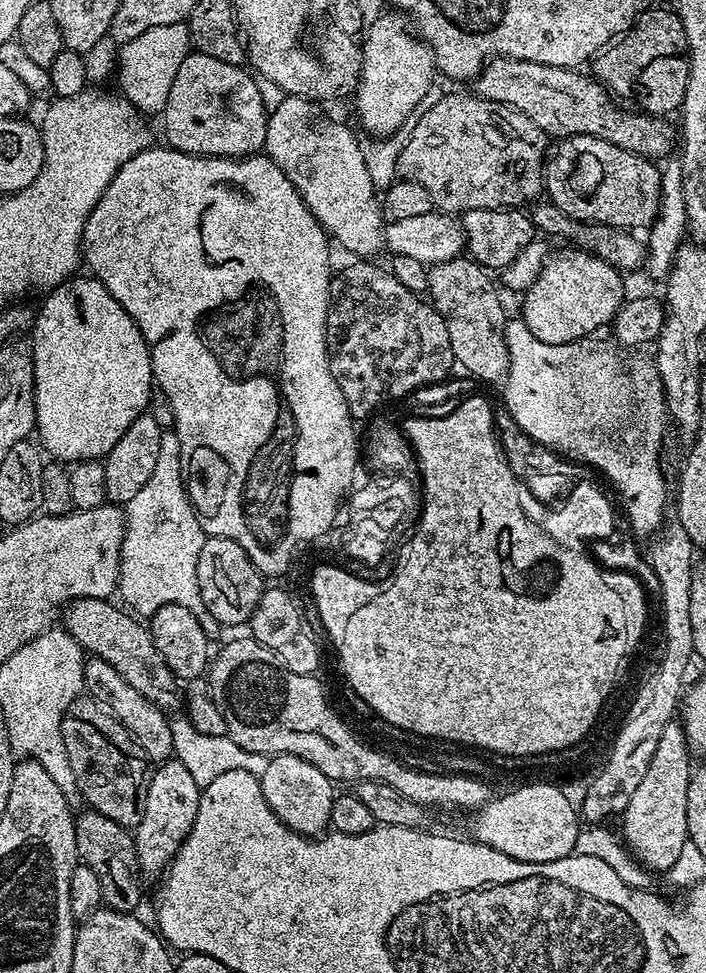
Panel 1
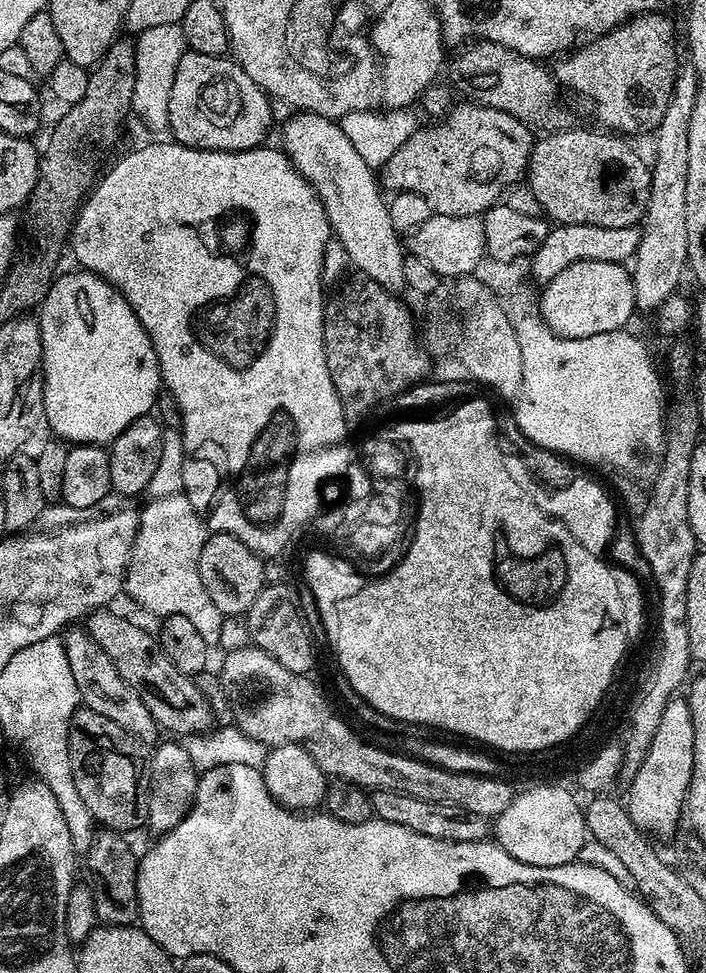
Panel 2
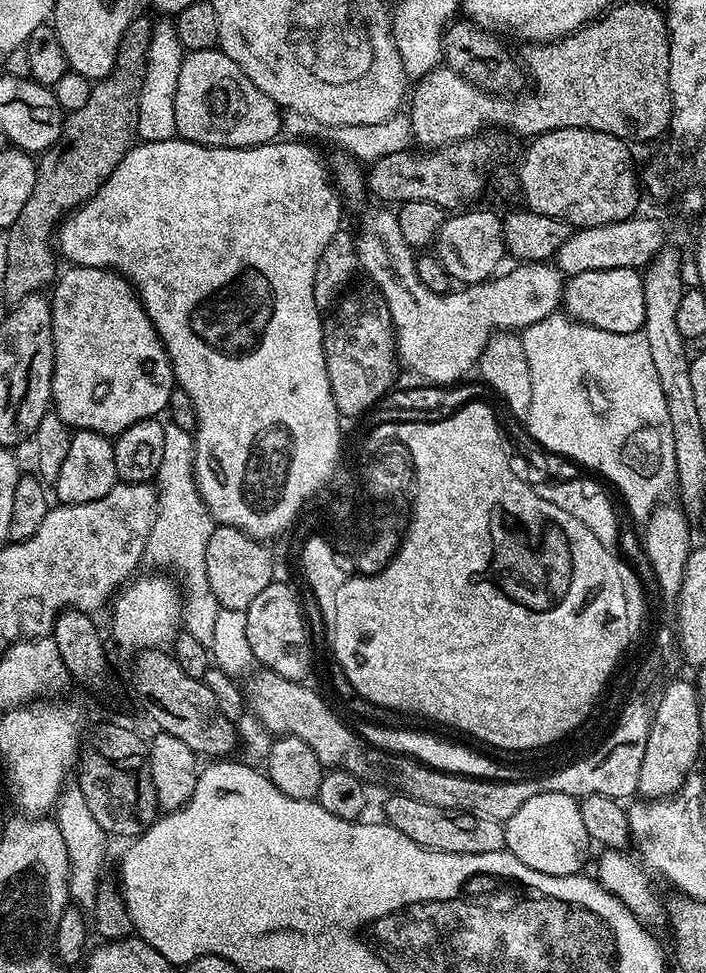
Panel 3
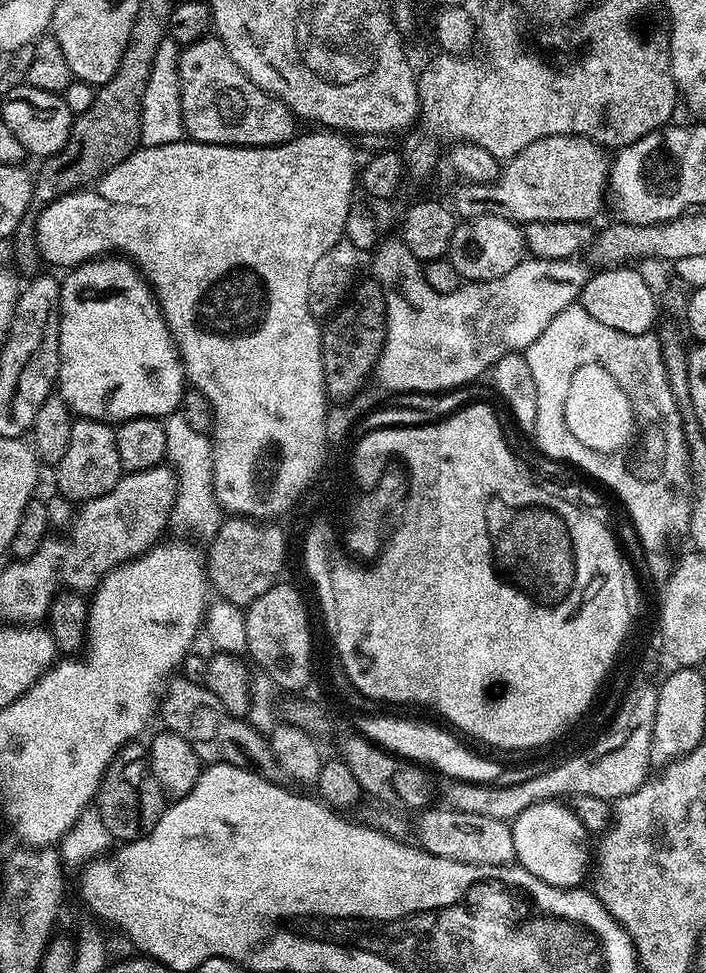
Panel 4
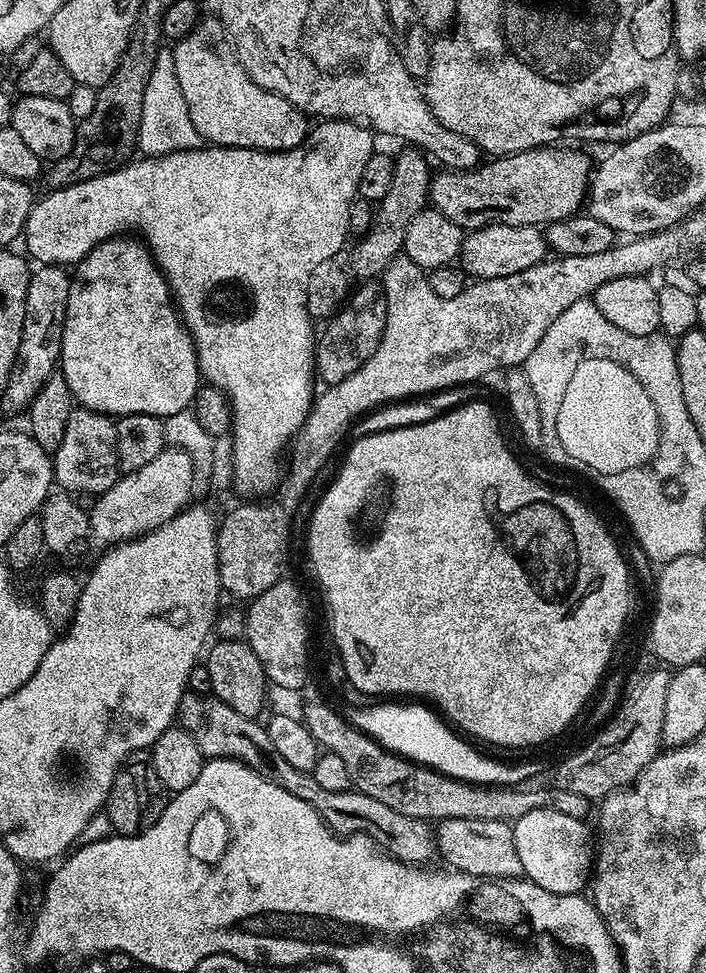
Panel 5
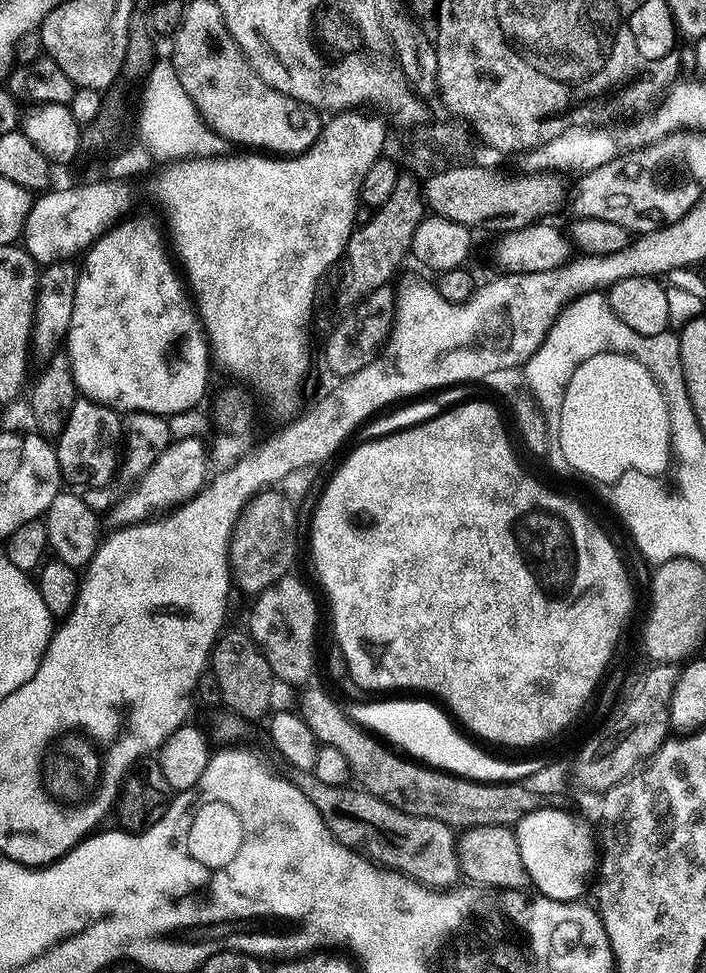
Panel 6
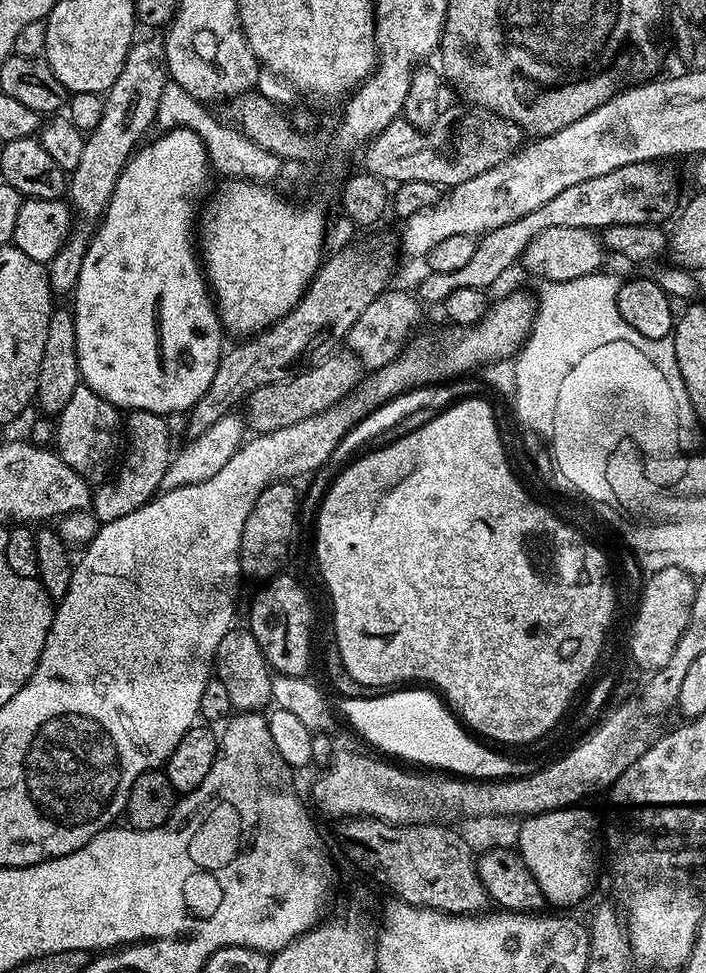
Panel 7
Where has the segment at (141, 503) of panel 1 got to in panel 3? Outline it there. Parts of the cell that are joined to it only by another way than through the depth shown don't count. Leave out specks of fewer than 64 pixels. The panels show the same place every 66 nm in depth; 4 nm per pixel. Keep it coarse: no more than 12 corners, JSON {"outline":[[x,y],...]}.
{"outline":[[164,424],[145,561],[182,576],[183,625],[208,648],[221,610],[206,545],[216,523],[191,433]]}

